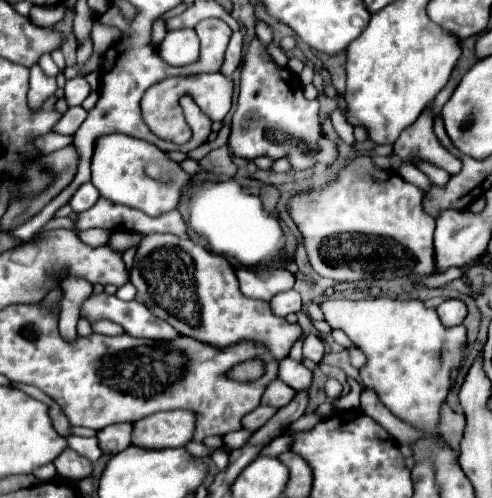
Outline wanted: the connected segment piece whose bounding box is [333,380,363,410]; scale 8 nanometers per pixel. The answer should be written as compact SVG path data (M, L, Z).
M349 380L349 384L351 384L351 392L347 394L347 396L341 396L341 398L337 398L335 402L333 402L333 406L337 408L337 410L357 410L359 408L359 394L361 394L361 384L355 380Z

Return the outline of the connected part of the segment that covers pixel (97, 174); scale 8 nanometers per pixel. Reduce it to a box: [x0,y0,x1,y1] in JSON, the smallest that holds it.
[91,134,191,216]

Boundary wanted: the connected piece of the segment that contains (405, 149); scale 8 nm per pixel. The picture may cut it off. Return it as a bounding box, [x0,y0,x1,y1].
[393,108,463,174]

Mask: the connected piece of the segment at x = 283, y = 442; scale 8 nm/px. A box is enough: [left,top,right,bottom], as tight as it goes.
[261,434,293,457]

